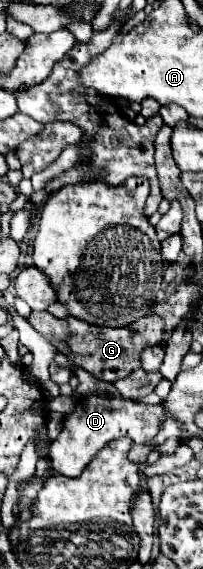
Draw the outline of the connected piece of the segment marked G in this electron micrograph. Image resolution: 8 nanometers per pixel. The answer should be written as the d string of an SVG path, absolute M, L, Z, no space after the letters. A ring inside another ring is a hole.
M32 311L26 319L30 327L34 327L44 339L48 339L60 353L64 353L74 365L86 369L96 379L114 383L116 379L128 377L134 369L142 367L140 355L144 349L154 347L160 343L164 331L162 319L154 313L134 321L134 325L126 327L110 327L110 329L98 329L98 325L86 325L86 321L78 321L76 317L56 319L48 311Z

